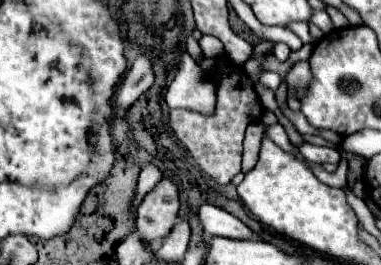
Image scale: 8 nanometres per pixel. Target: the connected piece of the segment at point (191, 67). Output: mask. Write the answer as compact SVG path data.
M181 52L175 78L167 86L165 102L169 108L187 108L209 114L215 108L215 86L205 80L203 70L189 56Z

